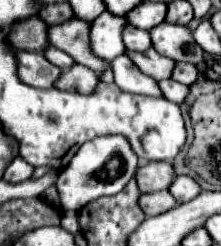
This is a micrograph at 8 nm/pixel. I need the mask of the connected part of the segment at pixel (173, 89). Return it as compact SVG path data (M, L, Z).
M160 81L160 87L162 87L162 91L164 91L164 95L166 95L166 99L170 99L170 101L174 101L174 103L184 103L184 99L186 99L186 95L190 93L190 87L186 87L186 85L182 85L182 83L178 83L178 81Z

